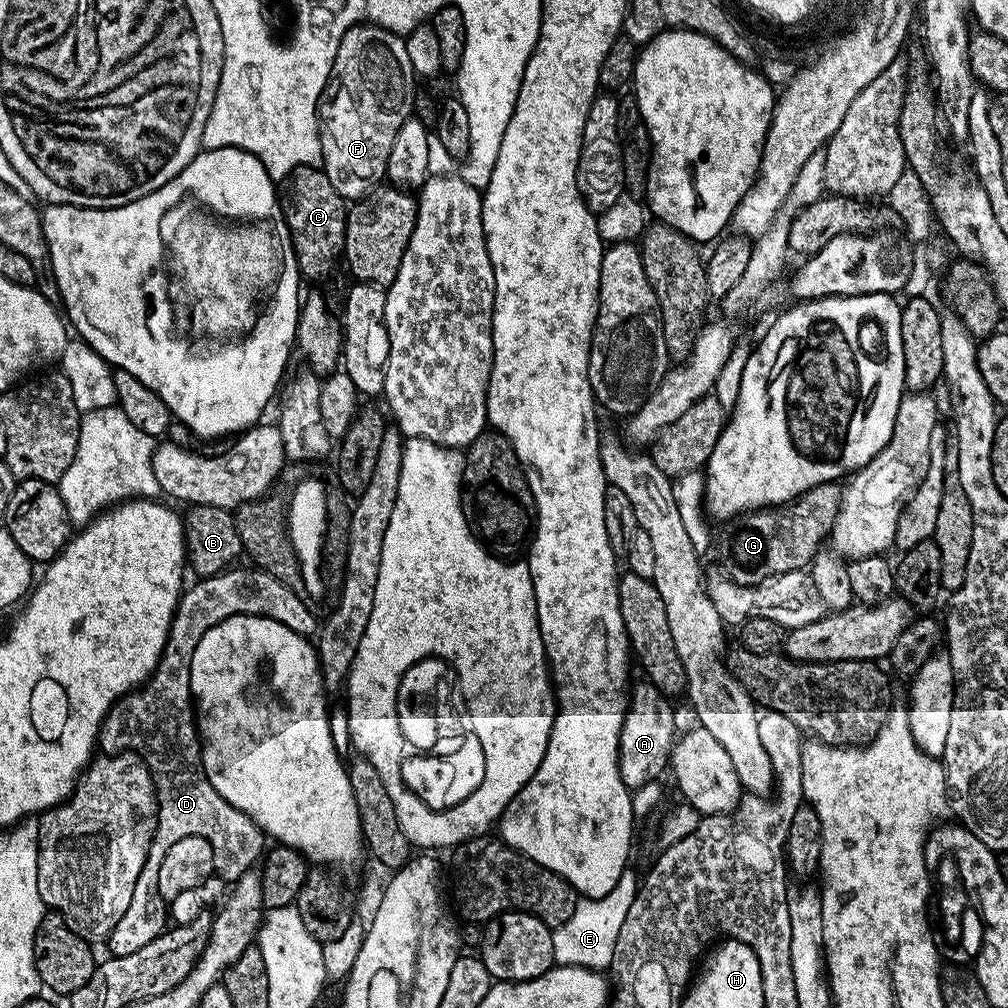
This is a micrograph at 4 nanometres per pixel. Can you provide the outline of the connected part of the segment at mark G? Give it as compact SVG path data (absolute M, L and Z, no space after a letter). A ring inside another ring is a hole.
M839 483L819 484L809 492L803 492L791 504L745 512L743 516L725 523L724 533L718 536L719 567L723 574L734 583L760 584L788 571L807 569L816 553L821 551L823 544L820 543L829 539L838 518L841 495Z

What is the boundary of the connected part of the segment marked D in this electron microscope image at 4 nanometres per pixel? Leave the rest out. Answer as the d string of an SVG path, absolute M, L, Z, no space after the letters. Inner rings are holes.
M238 569L203 577L181 593L168 641L152 676L139 690L117 700L100 726L98 740L103 747L104 744L108 747L105 749L120 754L120 744L132 744L132 750L140 748L139 759L146 762L156 787L156 833L150 836L148 872L143 872L144 884L140 884L140 896L136 896L136 900L148 900L148 896L152 896L152 884L158 884L156 864L162 864L160 856L166 858L164 848L170 850L170 846L181 838L206 838L214 850L215 875L227 882L234 882L242 878L242 874L253 871L266 848L266 837L260 827L245 812L230 806L204 776L202 745L194 719L190 663L203 634L210 626L220 624L228 617L270 617L309 638L317 633L320 624L312 614L313 609L300 600L295 589L259 569Z

